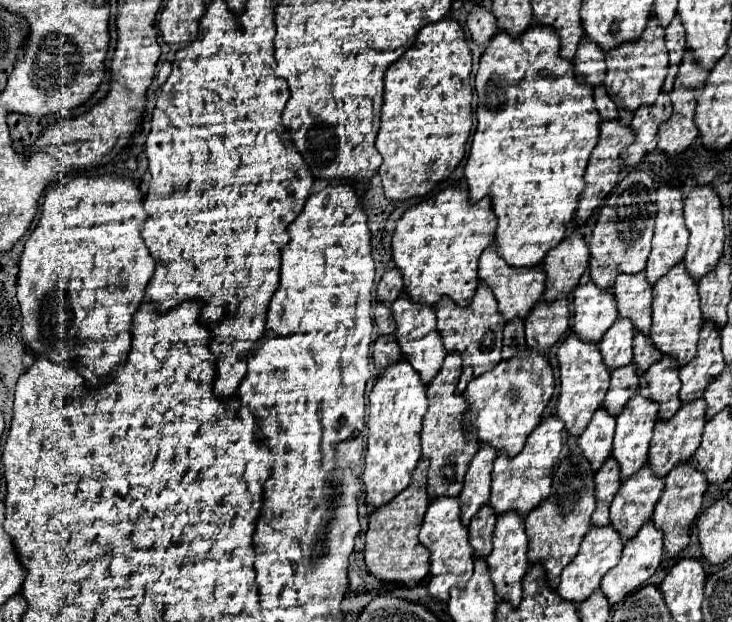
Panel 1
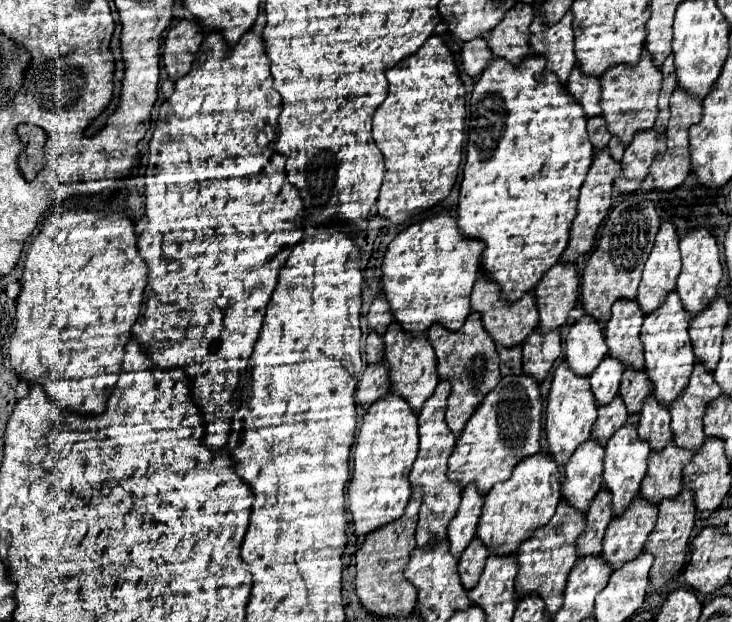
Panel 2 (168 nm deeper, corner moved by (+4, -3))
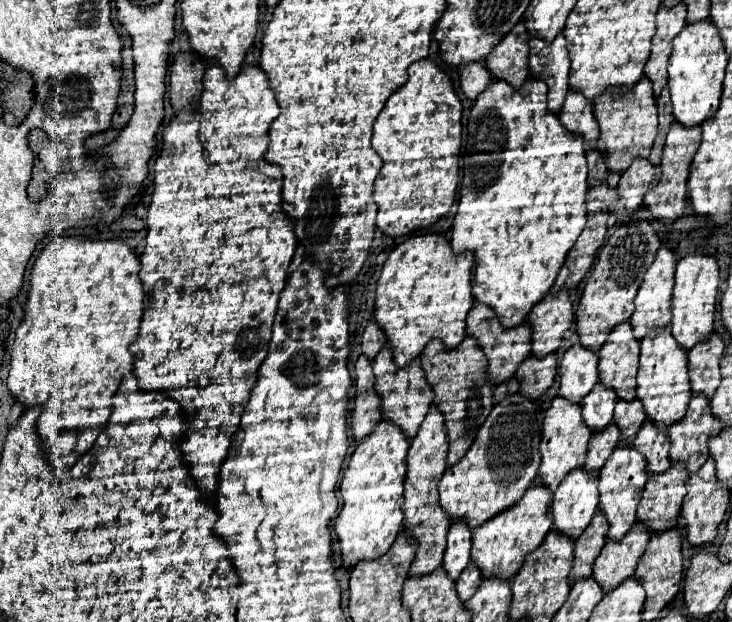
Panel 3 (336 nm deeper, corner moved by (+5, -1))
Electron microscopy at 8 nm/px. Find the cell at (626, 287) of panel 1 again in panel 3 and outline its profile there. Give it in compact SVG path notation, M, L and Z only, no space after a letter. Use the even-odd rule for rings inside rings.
M621 322L617 324L611 334L607 336L605 344L599 350L599 380L613 388L617 392L617 398L633 400L635 396L635 378L637 378L637 368L639 368L639 340L633 338L633 328L631 322Z

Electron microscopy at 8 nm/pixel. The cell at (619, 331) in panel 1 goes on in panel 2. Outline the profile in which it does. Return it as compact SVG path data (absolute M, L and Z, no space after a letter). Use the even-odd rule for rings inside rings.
M606 356L606 360L602 360L602 364L594 370L594 374L590 376L590 388L598 406L606 406L614 400L620 388L622 374L624 364L620 364L620 360L614 360L610 356Z

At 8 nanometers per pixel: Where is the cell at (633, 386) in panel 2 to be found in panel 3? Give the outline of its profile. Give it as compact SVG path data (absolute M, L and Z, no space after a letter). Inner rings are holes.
M633 398L633 402L617 400L613 422L621 430L621 444L627 444L627 442L631 442L635 438L641 424L645 422L645 418L647 418L645 410L643 410L643 406L641 406L641 402L637 398Z

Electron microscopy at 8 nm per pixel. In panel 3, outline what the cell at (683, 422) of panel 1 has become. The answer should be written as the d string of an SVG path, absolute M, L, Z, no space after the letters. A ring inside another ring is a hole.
M673 462L669 470L661 474L649 474L643 498L637 508L637 518L649 526L649 530L659 532L675 524L681 512L681 502L687 494L685 462Z

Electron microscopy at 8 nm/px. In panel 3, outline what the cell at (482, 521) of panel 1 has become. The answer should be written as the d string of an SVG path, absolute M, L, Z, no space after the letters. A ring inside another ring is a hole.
M469 562L469 566L461 572L461 576L457 580L457 594L463 602L469 600L475 594L477 586L479 586L479 580L481 580L481 572L479 572L477 564Z

